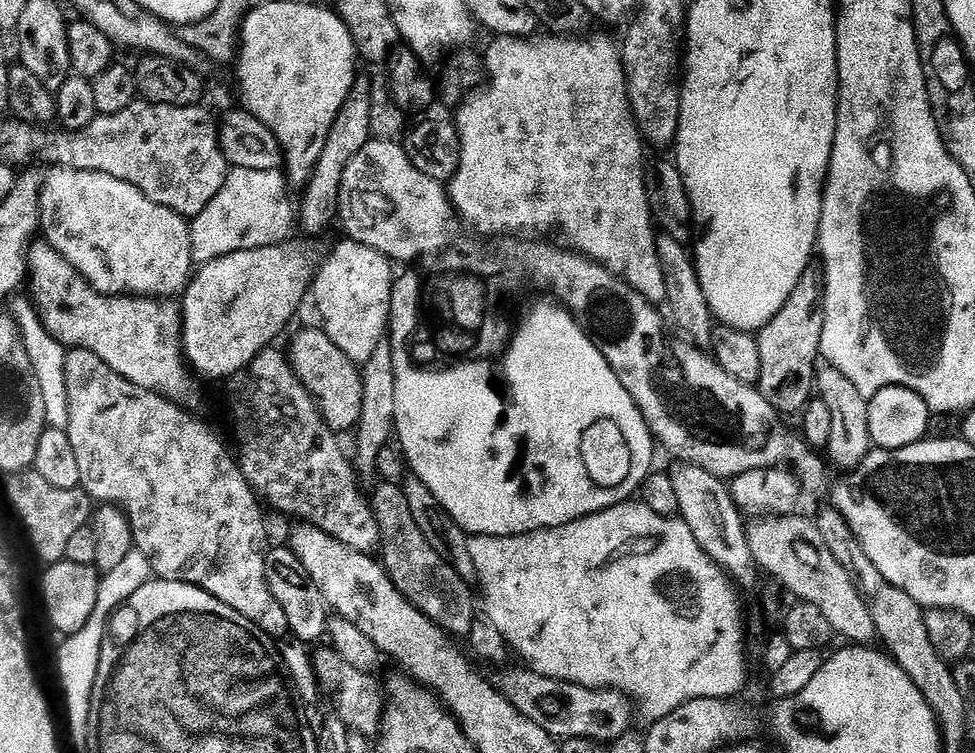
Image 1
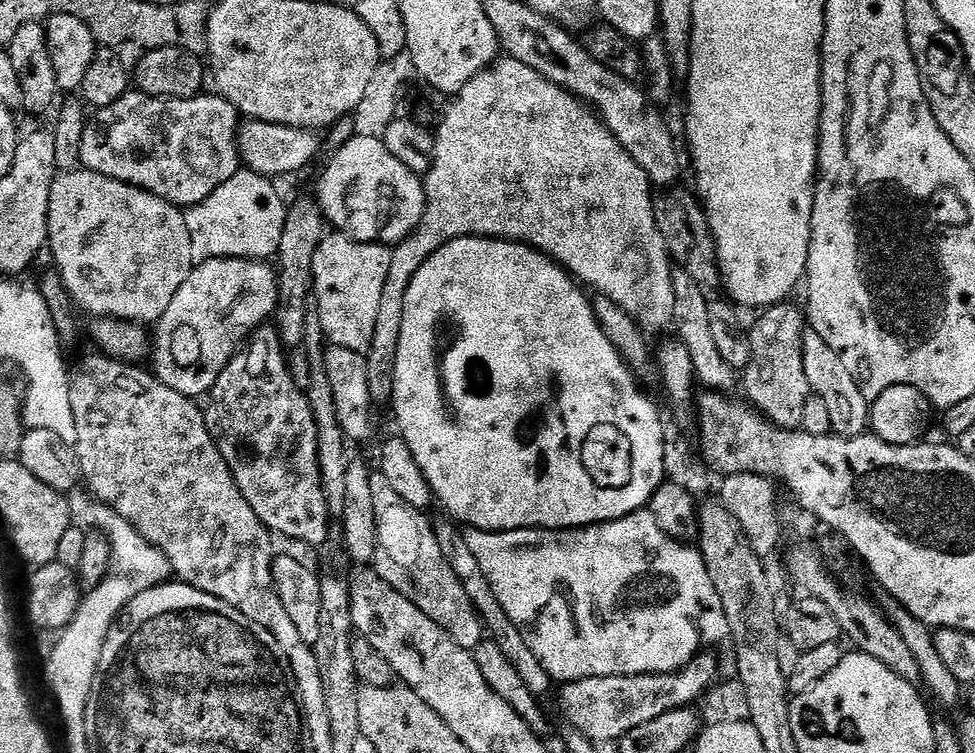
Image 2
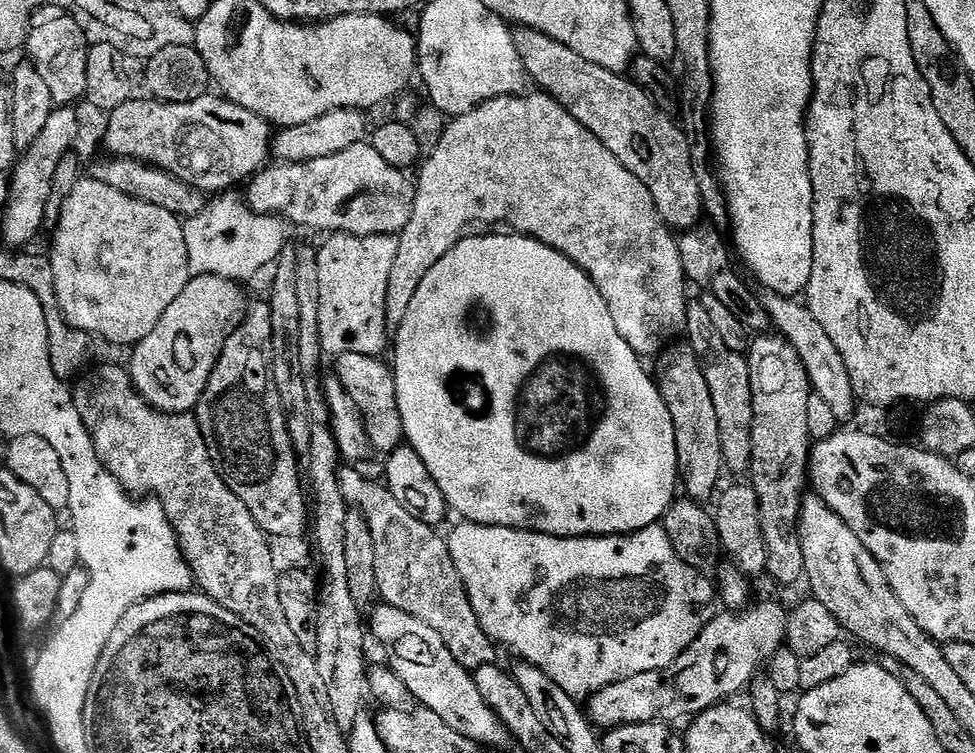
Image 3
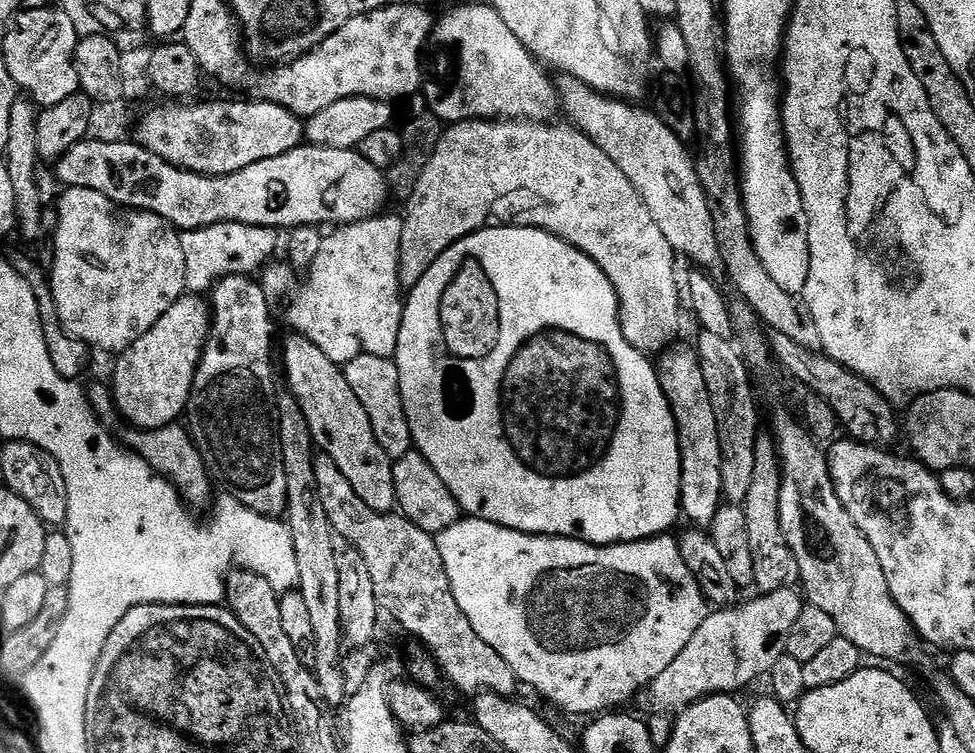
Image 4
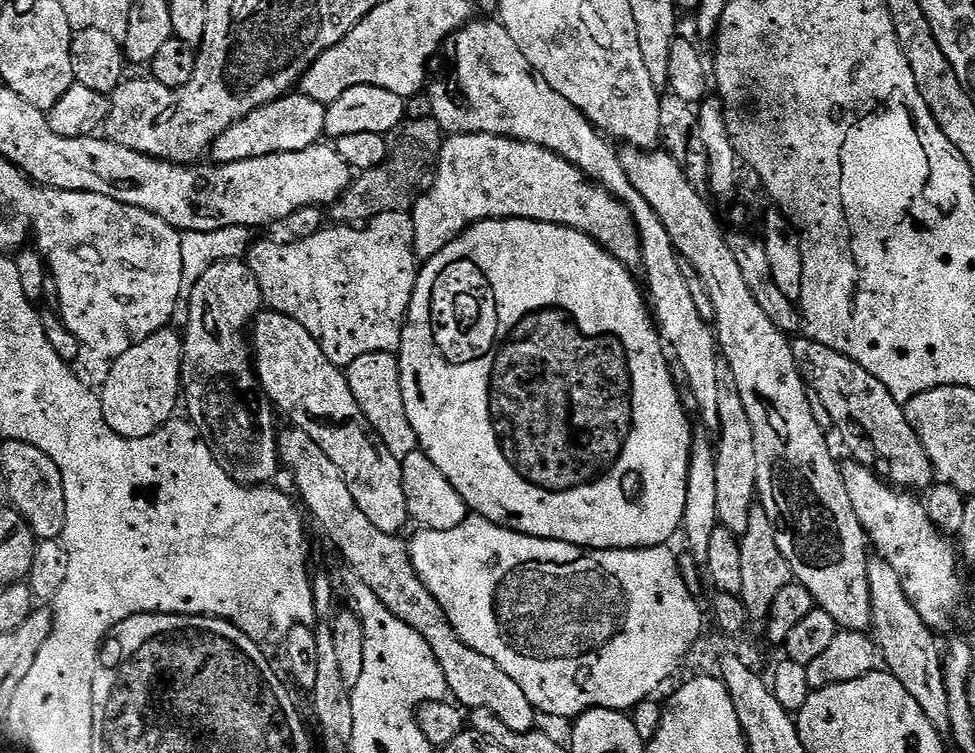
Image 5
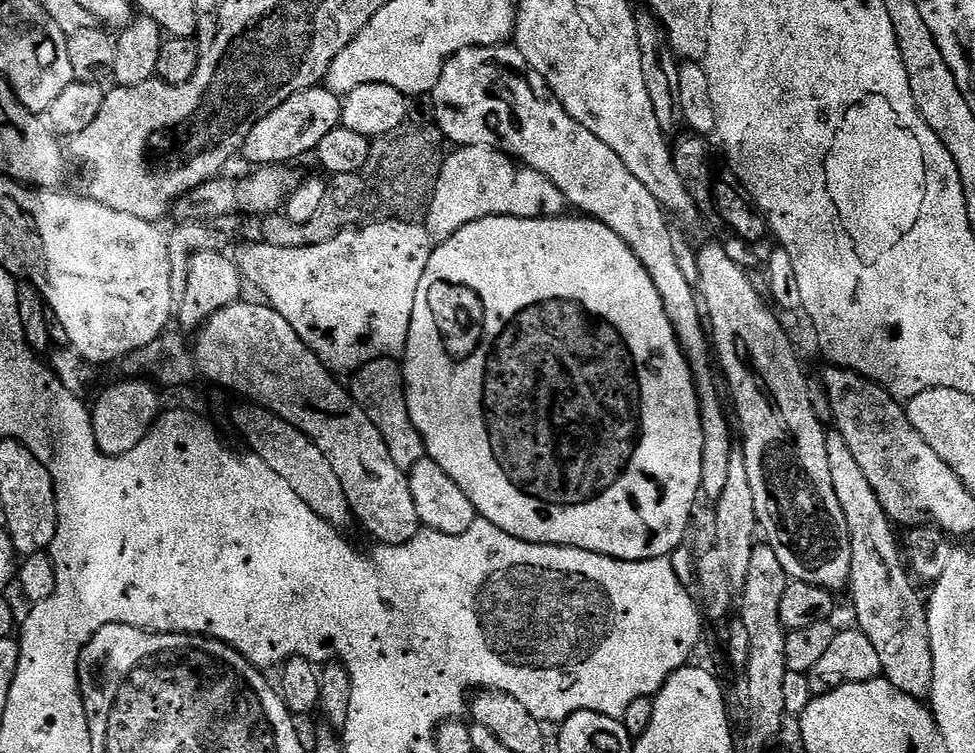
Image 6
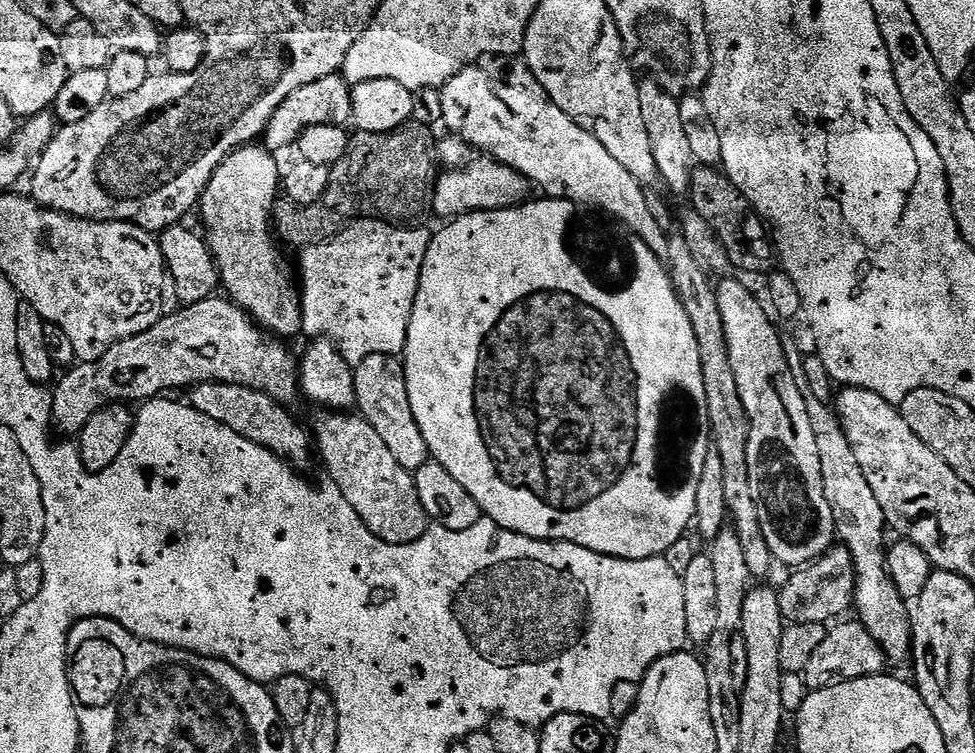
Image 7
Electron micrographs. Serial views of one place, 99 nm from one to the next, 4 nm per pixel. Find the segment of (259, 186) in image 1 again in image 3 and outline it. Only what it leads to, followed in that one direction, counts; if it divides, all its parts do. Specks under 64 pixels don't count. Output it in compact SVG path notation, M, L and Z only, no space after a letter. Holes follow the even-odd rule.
M220 194L209 199L204 209L183 221L188 265L197 276L217 276L245 282L263 268L271 269L286 247L284 228L279 216L255 212L243 195Z

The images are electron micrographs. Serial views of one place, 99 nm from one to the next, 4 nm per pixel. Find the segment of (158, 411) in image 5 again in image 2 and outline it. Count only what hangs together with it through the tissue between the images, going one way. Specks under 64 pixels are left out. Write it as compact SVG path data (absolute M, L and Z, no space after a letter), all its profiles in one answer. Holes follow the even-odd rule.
M223 256L220 260L199 261L193 267L186 282L178 286L174 302L166 306L166 314L162 314L154 328L154 374L163 384L170 386L170 390L178 390L178 394L193 398L211 392L214 382L218 382L218 374L222 374L225 366L241 351L248 337L275 317L280 282L277 269L270 265L262 260L238 260Z

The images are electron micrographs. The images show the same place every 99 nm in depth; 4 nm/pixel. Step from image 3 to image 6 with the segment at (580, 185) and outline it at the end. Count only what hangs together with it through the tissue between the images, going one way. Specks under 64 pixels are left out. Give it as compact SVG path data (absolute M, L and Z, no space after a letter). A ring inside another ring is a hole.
M460 146L452 151L449 151L444 157L438 186L434 190L434 198L430 202L426 217L426 227L434 242L449 240L455 232L462 230L462 226L487 216L513 216L514 218L539 220L561 215L565 211L564 195L550 178L543 176L534 168L524 167L523 164L513 160L505 152L486 146Z

